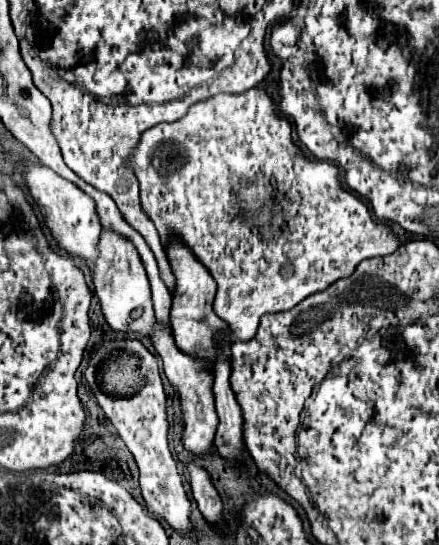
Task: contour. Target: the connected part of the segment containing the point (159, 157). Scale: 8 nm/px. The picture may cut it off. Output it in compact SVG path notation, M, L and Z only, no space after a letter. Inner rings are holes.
M250 88L242 94L216 94L192 104L184 118L152 126L142 132L128 166L140 182L142 210L154 222L162 246L166 248L172 238L182 240L204 264L218 284L214 312L232 328L234 338L240 342L248 342L256 336L262 314L290 310L310 294L326 290L340 278L348 278L362 260L388 256L400 246L400 236L392 232L390 226L370 218L368 204L342 186L336 164L304 156L292 140L290 122L274 110L272 96L262 88ZM252 185L257 186L262 197L256 212L254 200L242 198ZM236 198L242 202L242 213L248 208L242 216L238 216L234 208ZM242 218L252 218L252 224L244 226ZM268 227L272 237L265 239L263 229ZM286 242L300 242L304 252L290 260L282 250Z

